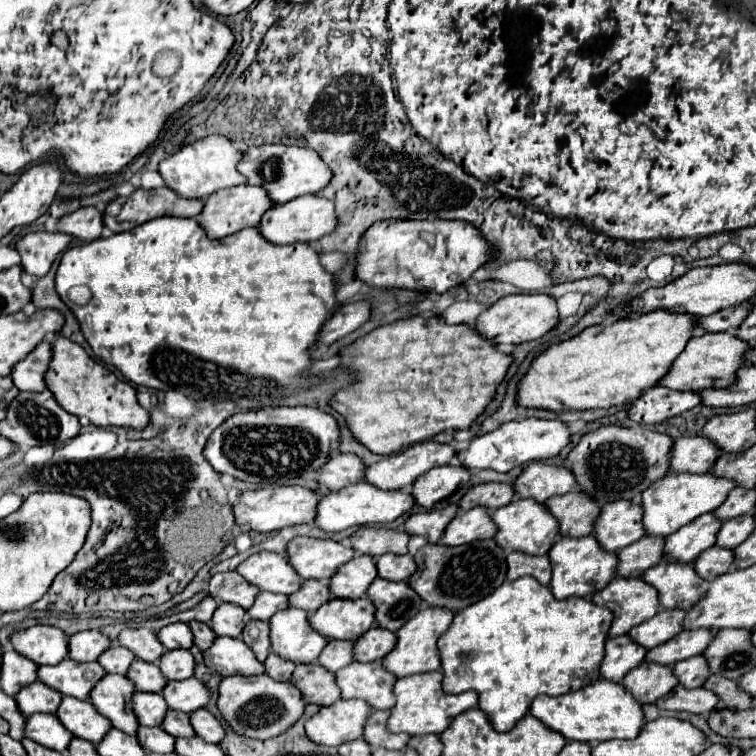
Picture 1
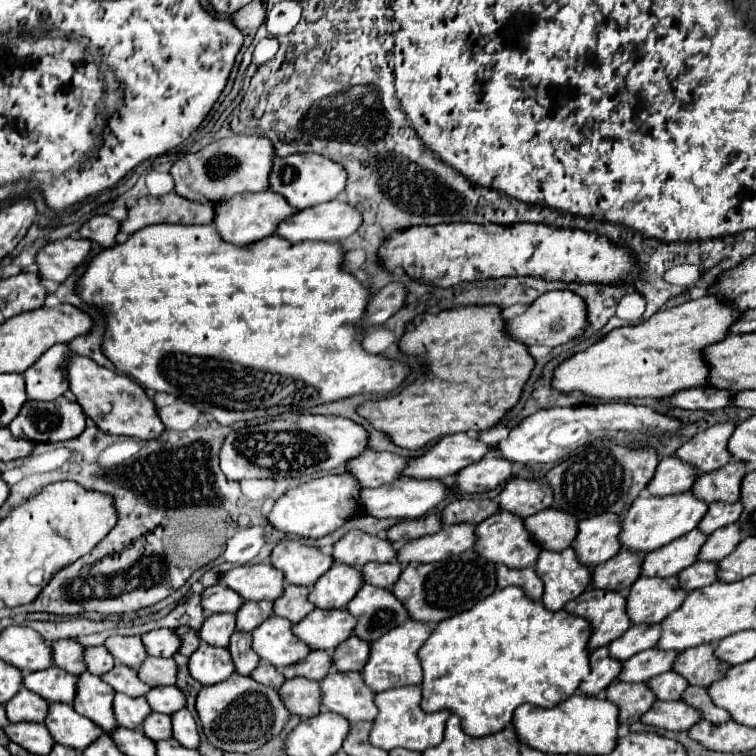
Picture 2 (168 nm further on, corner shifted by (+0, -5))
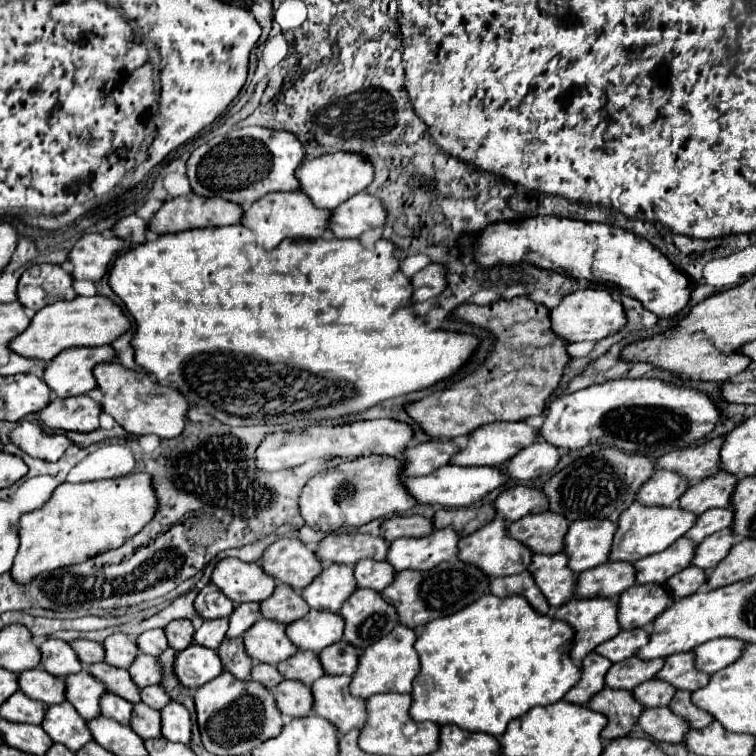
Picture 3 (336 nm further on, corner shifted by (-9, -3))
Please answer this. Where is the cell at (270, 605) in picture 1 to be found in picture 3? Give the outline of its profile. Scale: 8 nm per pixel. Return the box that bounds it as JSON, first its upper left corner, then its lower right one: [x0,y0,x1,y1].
[226,603,260,637]

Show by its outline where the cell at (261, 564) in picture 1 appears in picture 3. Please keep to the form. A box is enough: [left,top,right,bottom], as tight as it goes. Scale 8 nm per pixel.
[210,557,276,603]

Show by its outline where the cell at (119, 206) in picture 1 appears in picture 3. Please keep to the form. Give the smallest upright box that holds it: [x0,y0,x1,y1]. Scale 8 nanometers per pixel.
[148,193,244,235]

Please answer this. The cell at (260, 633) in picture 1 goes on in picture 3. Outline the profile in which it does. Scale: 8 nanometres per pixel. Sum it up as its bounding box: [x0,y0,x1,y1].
[218,637,252,681]

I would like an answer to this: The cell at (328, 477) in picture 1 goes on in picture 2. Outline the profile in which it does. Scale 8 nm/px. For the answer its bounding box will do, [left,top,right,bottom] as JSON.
[347,451,407,489]

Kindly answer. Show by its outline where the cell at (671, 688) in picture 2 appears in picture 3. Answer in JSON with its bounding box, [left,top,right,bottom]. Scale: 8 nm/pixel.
[632,679,674,707]

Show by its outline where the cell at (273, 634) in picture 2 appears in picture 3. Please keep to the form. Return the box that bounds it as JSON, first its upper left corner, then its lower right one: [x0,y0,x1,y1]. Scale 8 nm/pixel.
[244,619,294,665]

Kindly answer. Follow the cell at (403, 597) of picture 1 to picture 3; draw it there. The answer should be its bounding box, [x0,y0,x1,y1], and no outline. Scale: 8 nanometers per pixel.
[340,589,398,651]

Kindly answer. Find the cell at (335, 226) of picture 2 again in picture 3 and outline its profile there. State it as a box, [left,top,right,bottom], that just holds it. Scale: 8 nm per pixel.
[330,193,388,239]

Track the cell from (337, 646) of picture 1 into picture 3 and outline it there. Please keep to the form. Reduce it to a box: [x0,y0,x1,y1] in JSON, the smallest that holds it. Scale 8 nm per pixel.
[276,651,322,687]

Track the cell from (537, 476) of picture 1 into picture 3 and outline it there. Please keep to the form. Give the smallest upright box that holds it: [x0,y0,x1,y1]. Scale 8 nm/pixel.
[494,487,548,523]

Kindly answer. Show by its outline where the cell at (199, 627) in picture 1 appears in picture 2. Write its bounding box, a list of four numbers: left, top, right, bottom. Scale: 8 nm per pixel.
[177,627,201,657]

